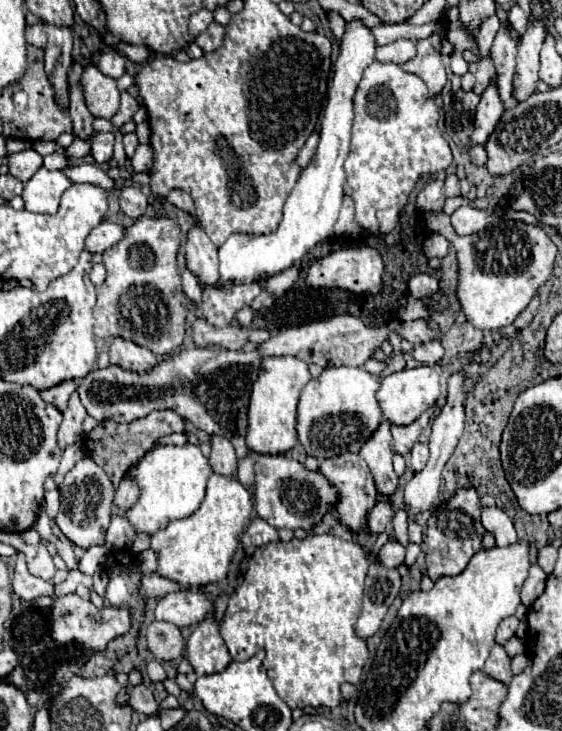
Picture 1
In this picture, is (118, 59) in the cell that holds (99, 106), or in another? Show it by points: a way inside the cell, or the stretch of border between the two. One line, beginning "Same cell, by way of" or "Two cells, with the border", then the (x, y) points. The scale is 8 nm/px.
Two cells, with the border (96, 65), (100, 69), (100, 72), (102, 72), (102, 74), (105, 74), (110, 78), (117, 79)

